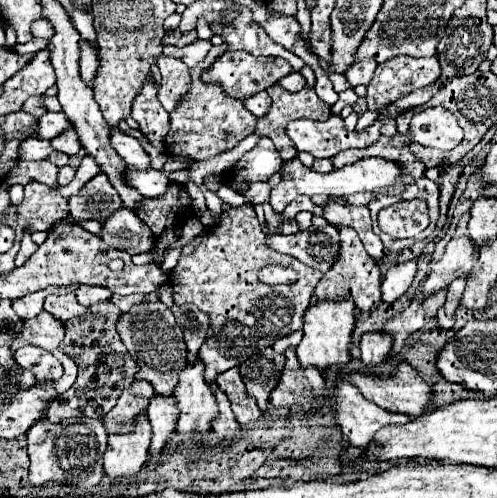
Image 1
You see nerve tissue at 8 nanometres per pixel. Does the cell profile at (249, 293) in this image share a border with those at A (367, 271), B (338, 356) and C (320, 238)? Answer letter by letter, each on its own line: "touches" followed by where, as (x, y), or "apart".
A: touches (315, 287)
B: touches (303, 316)
C: touches (291, 255)

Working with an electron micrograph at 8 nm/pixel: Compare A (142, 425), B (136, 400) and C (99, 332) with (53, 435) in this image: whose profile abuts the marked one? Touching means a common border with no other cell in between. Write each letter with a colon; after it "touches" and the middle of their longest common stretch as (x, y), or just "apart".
A: touches (103, 454)
B: touches (105, 429)
C: touches (54, 422)

